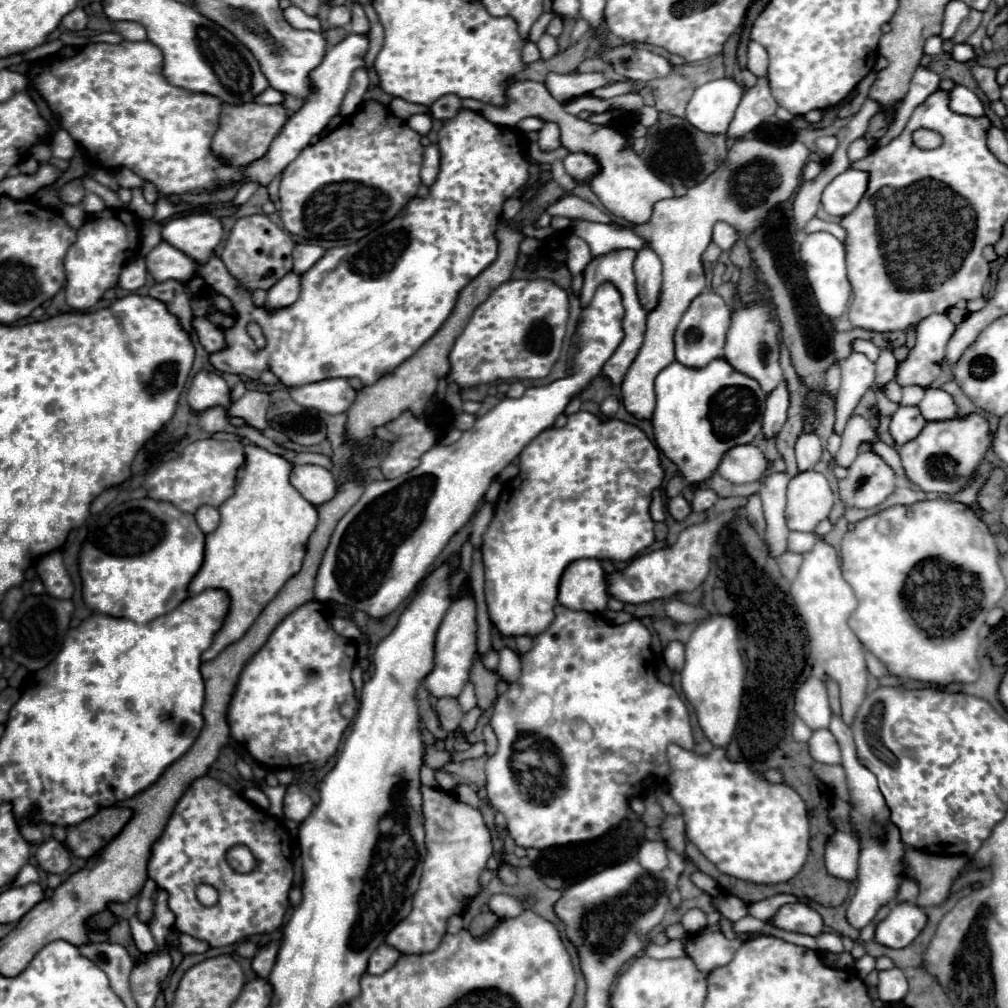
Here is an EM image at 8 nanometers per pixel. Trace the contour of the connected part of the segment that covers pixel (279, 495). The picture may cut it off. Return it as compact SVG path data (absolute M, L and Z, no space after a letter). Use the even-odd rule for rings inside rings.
M248 445L244 455L246 461L238 469L234 495L218 507L220 525L206 535L204 563L188 587L190 595L220 589L230 597L224 623L216 631L208 651L202 653L202 661L214 659L226 645L238 641L280 587L300 571L306 541L318 521L316 507L288 481L292 463L256 445Z

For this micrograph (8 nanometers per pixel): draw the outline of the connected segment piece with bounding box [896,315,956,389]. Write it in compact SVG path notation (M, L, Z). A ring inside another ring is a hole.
M930 315L916 327L916 345L908 351L908 357L898 363L896 383L900 387L918 385L928 389L930 383L940 375L944 363L944 351L954 325L946 315Z

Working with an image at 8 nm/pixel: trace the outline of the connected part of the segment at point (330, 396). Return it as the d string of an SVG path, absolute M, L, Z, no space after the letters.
M326 379L302 387L290 389L292 399L310 409L318 409L330 415L348 411L350 403L356 399L356 391L350 387L348 379Z

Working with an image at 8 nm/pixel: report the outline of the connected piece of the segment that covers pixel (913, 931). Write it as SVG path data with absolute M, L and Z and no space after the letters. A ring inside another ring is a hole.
M896 903L892 905L886 919L876 925L874 941L890 947L902 949L910 945L926 925L926 913L914 903Z

